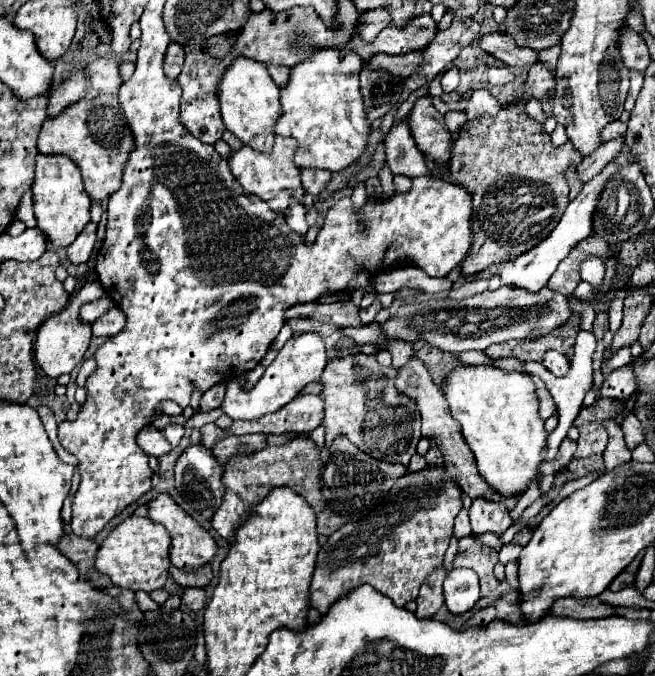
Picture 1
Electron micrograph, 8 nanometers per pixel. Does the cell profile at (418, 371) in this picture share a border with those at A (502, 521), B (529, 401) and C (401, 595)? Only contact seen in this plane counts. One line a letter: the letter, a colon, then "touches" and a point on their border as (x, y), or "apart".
A: touches (493, 500)
B: touches (471, 450)
C: touches (453, 478)

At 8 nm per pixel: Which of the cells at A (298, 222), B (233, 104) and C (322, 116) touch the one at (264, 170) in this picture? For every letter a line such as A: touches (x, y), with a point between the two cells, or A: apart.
A: touches (290, 204)
B: touches (262, 151)
C: touches (296, 149)

